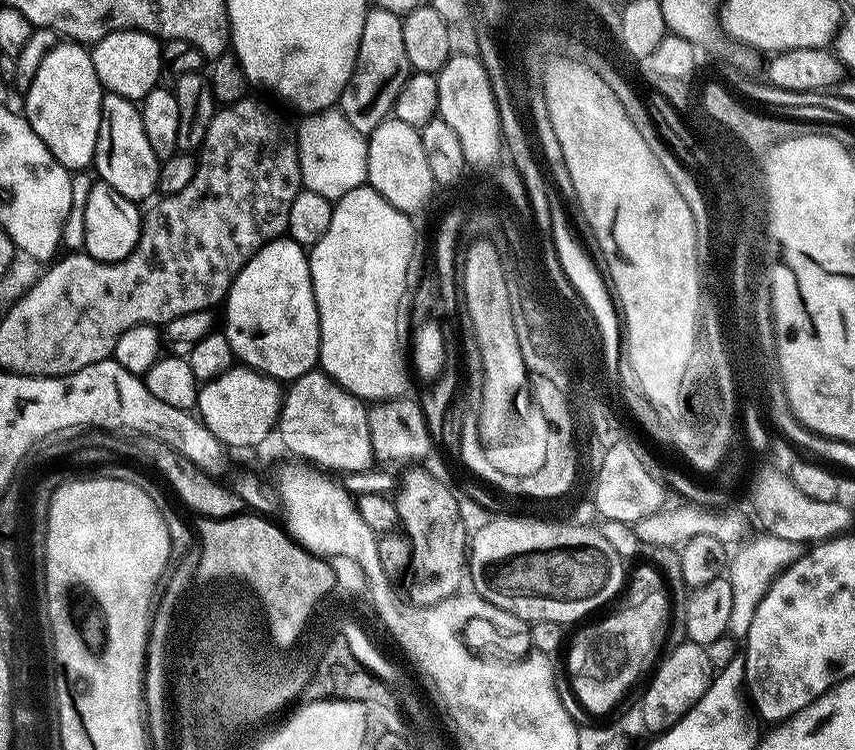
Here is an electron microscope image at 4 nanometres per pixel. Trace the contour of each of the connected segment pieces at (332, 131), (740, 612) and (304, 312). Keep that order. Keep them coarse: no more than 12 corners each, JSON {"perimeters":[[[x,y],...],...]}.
{"perimeters":[[[338,110],[298,124],[303,187],[338,201],[368,178],[368,141]],[[760,534],[731,553],[728,632],[747,637],[754,610],[805,545]],[[305,245],[242,266],[222,331],[241,365],[291,382],[320,359]]]}

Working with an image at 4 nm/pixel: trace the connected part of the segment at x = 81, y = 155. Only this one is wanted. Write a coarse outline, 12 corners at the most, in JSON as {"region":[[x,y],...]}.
{"region":[[57,42],[22,115],[63,168],[96,158],[105,89],[83,44]]}

